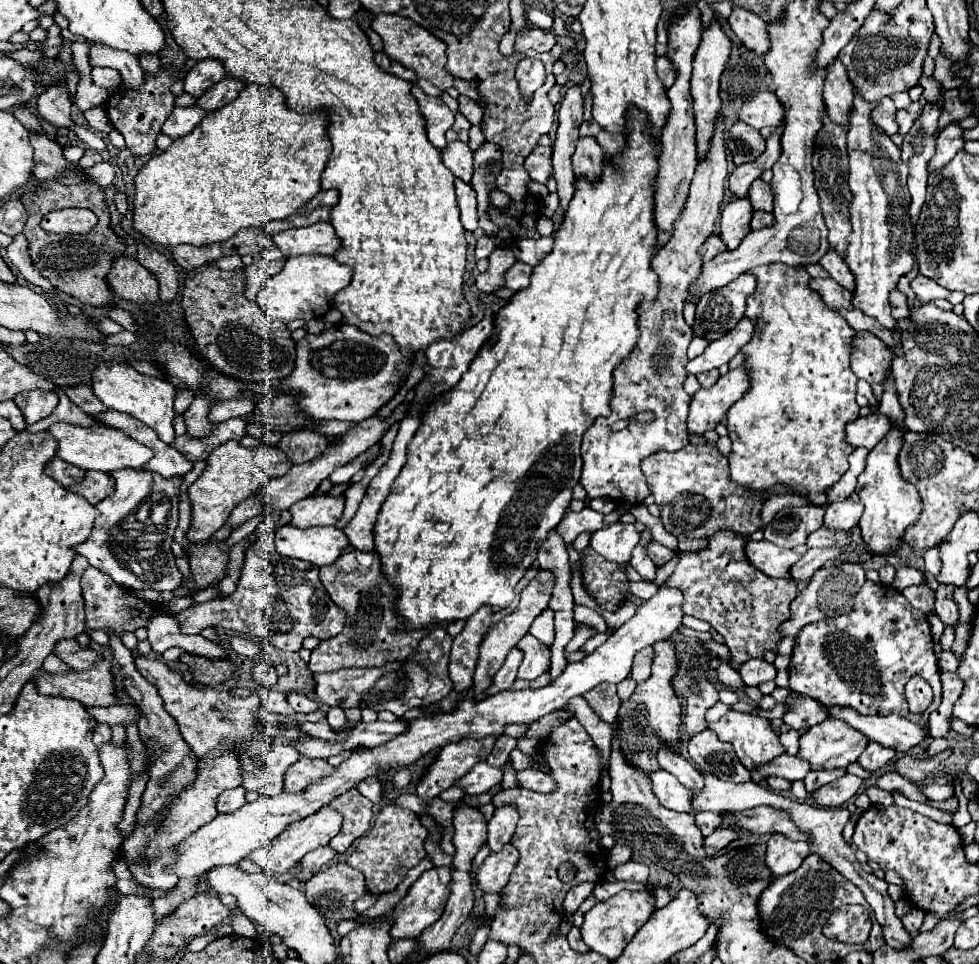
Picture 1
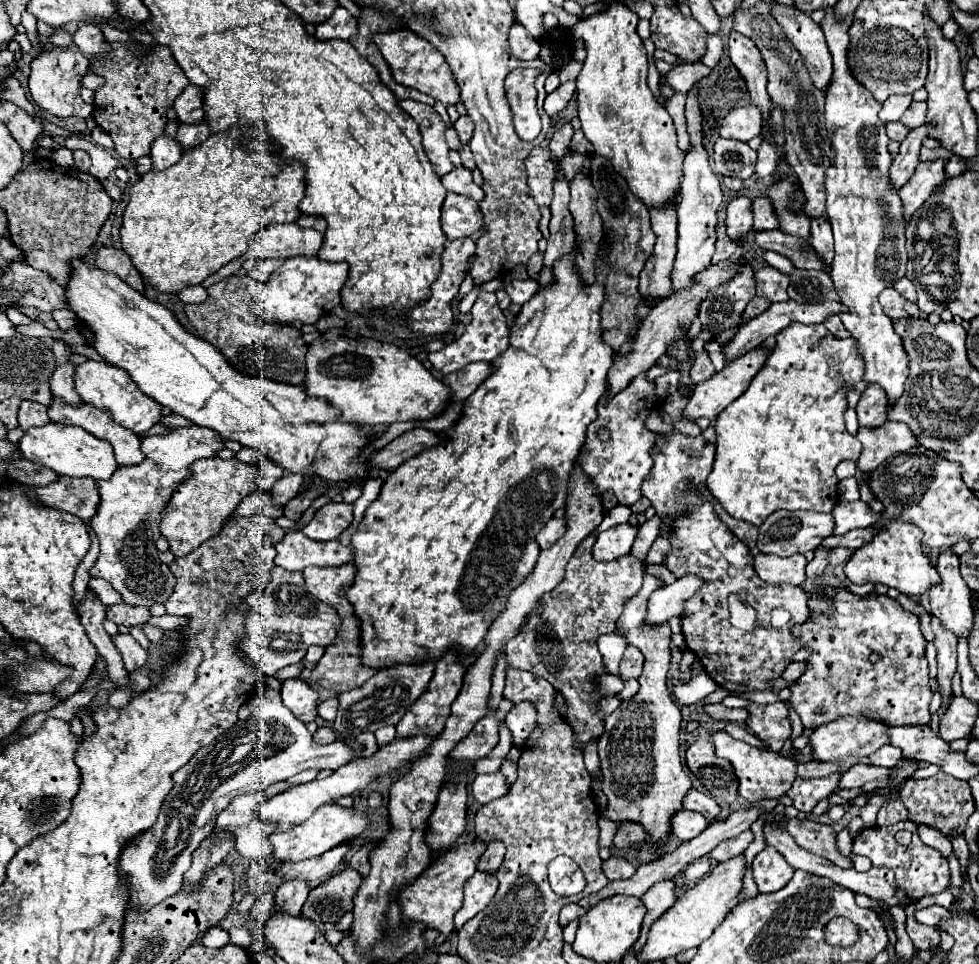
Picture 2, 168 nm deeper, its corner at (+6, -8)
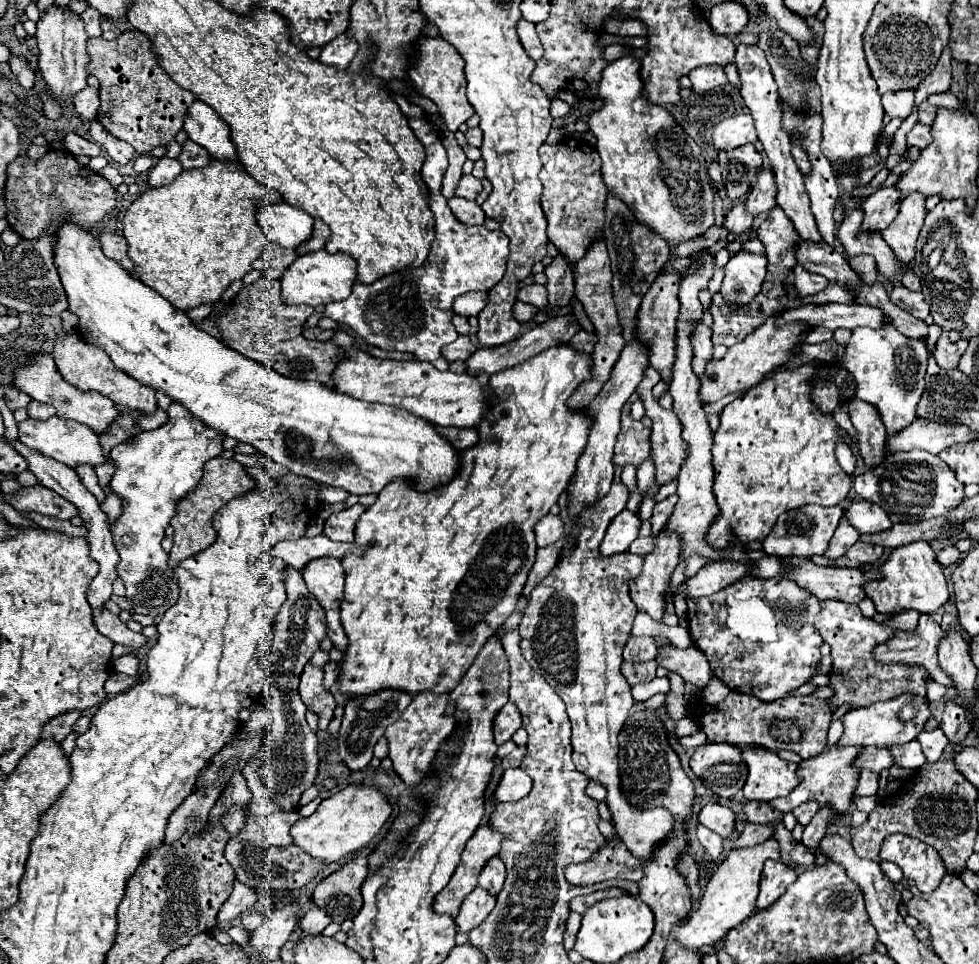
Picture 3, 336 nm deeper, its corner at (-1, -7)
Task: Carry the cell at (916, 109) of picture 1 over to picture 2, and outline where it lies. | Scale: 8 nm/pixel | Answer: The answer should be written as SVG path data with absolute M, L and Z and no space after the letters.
M912 103L900 117L900 123L906 125L908 129L914 129L924 121L926 121L926 103Z

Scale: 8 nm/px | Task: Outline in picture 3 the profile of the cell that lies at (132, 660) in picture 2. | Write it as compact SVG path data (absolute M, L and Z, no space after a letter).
M99 608L99 610L93 610L93 622L95 622L95 628L111 638L115 644L123 644L123 646L131 646L131 648L141 648L147 638L137 634L137 632L131 632L121 620L117 614L109 612L107 608Z

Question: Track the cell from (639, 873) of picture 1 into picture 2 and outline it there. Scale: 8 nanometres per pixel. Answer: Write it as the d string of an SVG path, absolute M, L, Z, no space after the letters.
M612 855L610 859L604 861L602 865L602 871L606 873L606 877L610 881L616 881L616 879L630 879L636 871L636 867L632 863L628 863L624 857L620 855Z

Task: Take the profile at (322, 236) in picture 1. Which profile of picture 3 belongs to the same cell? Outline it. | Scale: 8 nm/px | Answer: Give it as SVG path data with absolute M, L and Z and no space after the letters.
M257 200L257 222L265 236L283 248L297 248L313 230L313 218L301 208L289 206L285 200Z

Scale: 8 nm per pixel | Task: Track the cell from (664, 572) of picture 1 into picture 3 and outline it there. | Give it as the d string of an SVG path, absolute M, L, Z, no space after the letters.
M547 514L543 520L535 524L535 542L539 548L549 546L561 538L563 532L563 522L555 514Z

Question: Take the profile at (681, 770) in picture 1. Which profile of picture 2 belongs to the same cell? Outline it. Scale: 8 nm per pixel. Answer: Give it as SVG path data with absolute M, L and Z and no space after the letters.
M690 789L688 795L684 797L684 809L698 811L698 813L702 813L708 821L716 819L716 815L720 813L720 805L716 803L716 799L708 797L706 793L700 793L700 791L696 791L696 789Z

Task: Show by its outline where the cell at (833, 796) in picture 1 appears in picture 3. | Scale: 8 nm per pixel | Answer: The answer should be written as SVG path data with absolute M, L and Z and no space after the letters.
M862 770L859 774L858 785L855 790L857 796L873 796L878 789L879 774L869 770Z

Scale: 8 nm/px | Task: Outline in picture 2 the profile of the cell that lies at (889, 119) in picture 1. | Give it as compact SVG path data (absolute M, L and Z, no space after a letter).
M886 123L884 129L886 129L886 135L888 135L890 139L894 139L894 141L902 141L902 139L910 133L910 129L904 127L902 123Z

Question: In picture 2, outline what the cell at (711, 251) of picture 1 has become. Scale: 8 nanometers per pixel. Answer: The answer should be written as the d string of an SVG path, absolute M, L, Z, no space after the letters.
M720 223L716 227L716 237L718 237L718 241L716 241L716 253L712 257L712 263L726 261L736 253L736 245L730 243L730 237L726 237L726 225L724 223Z

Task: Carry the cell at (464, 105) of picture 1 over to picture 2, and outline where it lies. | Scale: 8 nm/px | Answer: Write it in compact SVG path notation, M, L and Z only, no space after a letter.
M460 115L460 117L458 117L458 121L454 123L454 129L456 129L456 133L458 133L460 141L466 145L466 143L470 141L470 137L472 137L472 131L474 131L472 119L470 119L468 115Z

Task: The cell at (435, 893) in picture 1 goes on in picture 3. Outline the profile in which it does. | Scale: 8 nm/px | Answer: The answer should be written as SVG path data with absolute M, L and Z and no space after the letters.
M481 824L477 828L477 832L469 838L469 842L461 854L461 862L459 862L455 874L451 876L449 884L437 894L435 912L449 914L453 918L459 914L459 908L461 908L465 896L475 890L477 876L481 874L483 866L493 856L499 854L501 842L505 838L507 836L491 830L489 824Z

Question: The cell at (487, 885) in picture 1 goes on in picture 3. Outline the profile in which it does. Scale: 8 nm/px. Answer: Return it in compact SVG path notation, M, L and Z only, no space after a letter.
M475 888L463 900L461 912L455 918L459 932L471 932L473 928L477 928L477 924L481 924L491 914L493 908L495 908L495 898L487 890Z

